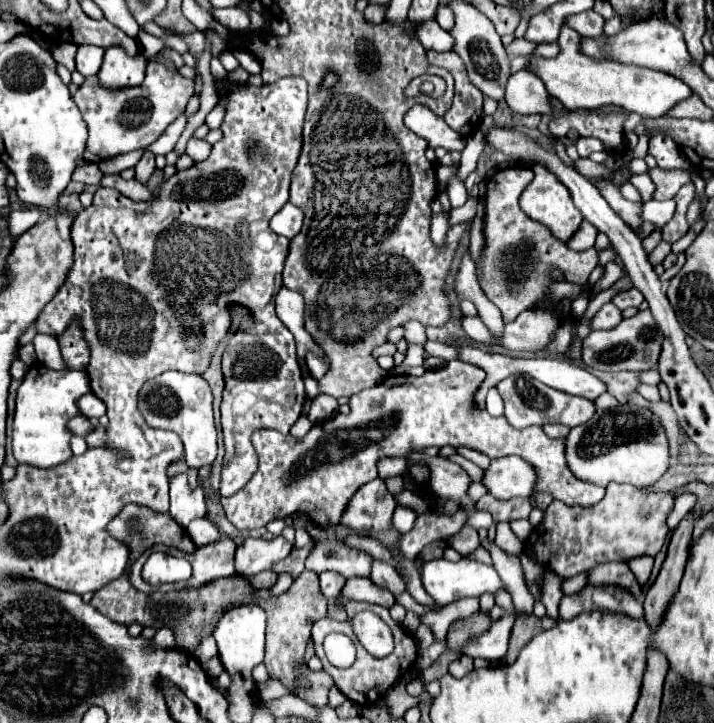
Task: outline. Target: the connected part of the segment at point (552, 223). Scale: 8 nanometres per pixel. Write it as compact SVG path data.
M534 164L532 170L534 170L534 180L524 188L524 192L520 196L520 208L530 218L546 224L556 238L566 242L578 230L578 226L584 218L580 218L580 210L576 210L576 206L572 206L572 196L568 194L568 188L554 174L550 174L550 170L546 166Z

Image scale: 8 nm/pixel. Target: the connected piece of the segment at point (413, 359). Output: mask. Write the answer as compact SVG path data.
M408 344L408 352L406 352L404 362L398 364L392 372L396 372L396 374L408 374L406 370L414 368L418 364L424 364L424 348L418 346L418 344Z

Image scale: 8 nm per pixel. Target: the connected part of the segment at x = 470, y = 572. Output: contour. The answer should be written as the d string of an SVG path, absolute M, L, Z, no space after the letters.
M438 558L438 560L426 562L422 566L422 584L424 584L426 592L440 606L446 606L446 604L450 604L454 600L460 600L460 598L466 598L466 596L480 596L484 592L492 592L494 594L498 588L502 588L494 566L488 566L488 564L472 560L472 558L462 558L458 562L450 562L446 558Z

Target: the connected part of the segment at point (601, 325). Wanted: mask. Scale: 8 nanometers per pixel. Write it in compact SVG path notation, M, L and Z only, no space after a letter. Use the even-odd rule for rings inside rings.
M608 302L604 304L598 314L592 318L592 330L610 330L622 320L622 310L616 308L616 304Z

